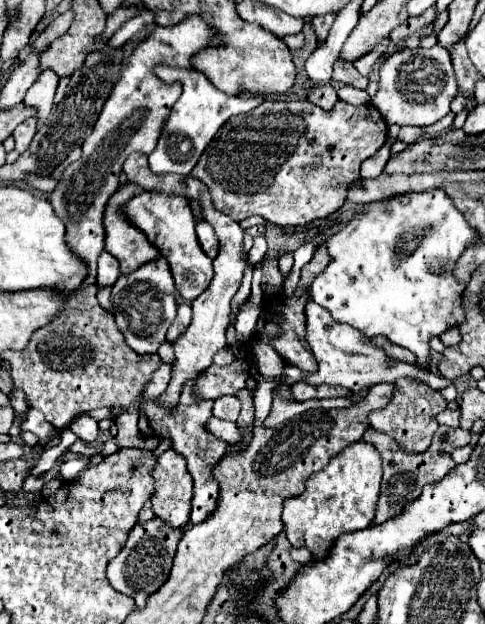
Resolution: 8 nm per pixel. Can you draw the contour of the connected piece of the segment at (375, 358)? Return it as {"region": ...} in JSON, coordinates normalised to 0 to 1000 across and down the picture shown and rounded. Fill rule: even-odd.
{"region":[[[635,481],[629,503],[631,542],[627,545],[635,548],[647,574],[656,577],[656,596],[652,599],[623,599],[623,593],[590,587],[586,599],[581,599],[581,612],[594,615],[594,619],[623,606],[627,612],[639,612],[647,619],[689,615],[689,619],[722,622],[726,628],[742,628],[751,619],[767,619],[767,615],[784,615],[784,612],[816,612],[825,603],[849,603],[858,609],[870,609],[870,612],[878,612],[895,625],[907,625],[907,622],[932,615],[932,609],[903,606],[899,599],[878,596],[878,593],[862,590],[858,583],[845,587],[837,580],[804,580],[796,574],[792,561],[784,554],[775,554],[763,542],[751,542],[751,535],[742,535],[726,522],[709,522],[709,519],[689,516],[685,506],[676,503],[676,497],[664,497],[664,490],[656,490],[643,481]]]}

